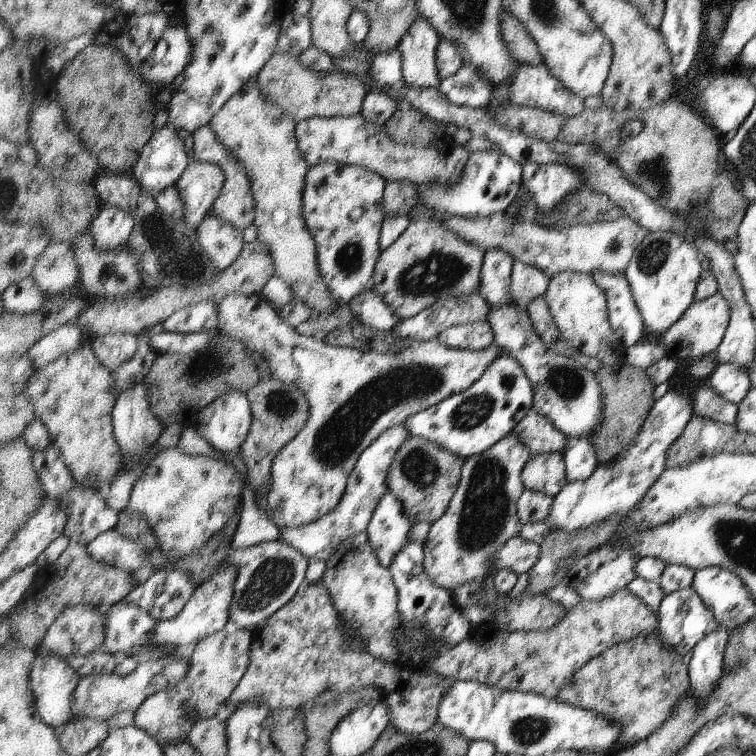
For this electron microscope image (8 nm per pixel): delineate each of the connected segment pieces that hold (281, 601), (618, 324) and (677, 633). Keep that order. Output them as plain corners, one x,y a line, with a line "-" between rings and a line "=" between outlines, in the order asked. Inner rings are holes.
268,541
245,549
232,548
220,565
220,569
232,565
237,570
230,620
240,629
261,628
270,616
294,598
298,586
304,582
309,561
303,552
286,541
=
597,272
594,277
596,283
605,292
609,321
613,327
614,336
626,347
635,345
642,338
645,326
624,273
610,275
=
691,586
665,595
656,613
659,619
659,639
668,646
674,645
683,656
688,655
705,636
712,634
719,626
712,611
706,608

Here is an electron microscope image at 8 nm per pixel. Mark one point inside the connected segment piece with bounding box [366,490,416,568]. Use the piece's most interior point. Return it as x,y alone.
388,529

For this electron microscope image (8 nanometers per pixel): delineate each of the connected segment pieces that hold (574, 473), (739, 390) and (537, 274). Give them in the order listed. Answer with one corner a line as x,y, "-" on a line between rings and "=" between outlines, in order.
584,435
567,438
563,452
567,482
586,480
600,464
593,444
=
720,363
708,376
707,383
722,398
738,404
751,389
749,373
734,363
=
514,260
512,268
511,301
527,312
530,302
544,295
551,279
535,266

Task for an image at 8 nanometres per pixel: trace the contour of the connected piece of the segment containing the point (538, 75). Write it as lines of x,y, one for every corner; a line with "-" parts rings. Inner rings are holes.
544,62
536,66
517,64
512,82
512,103
566,118
578,116
585,109
583,98
552,76

